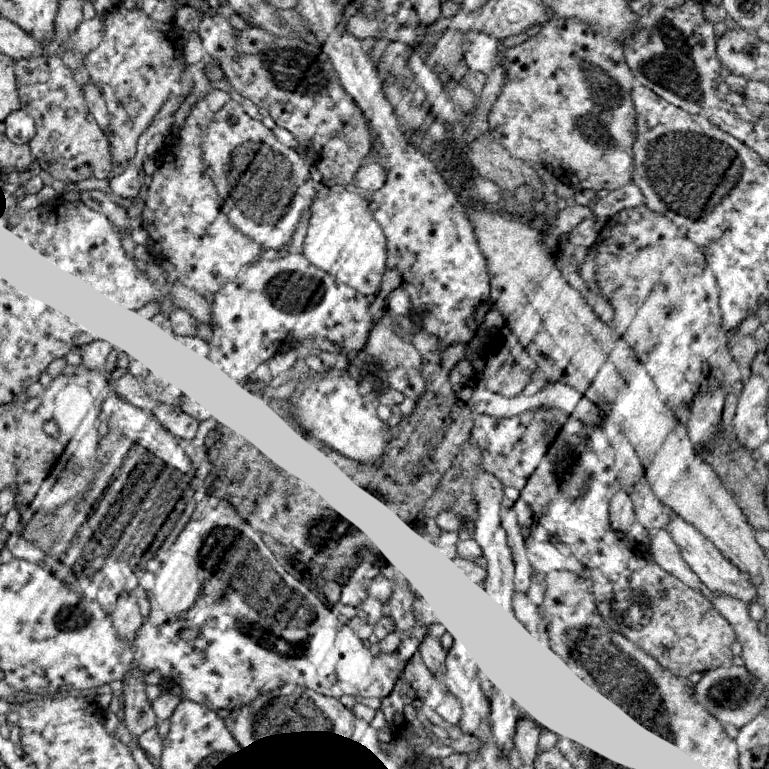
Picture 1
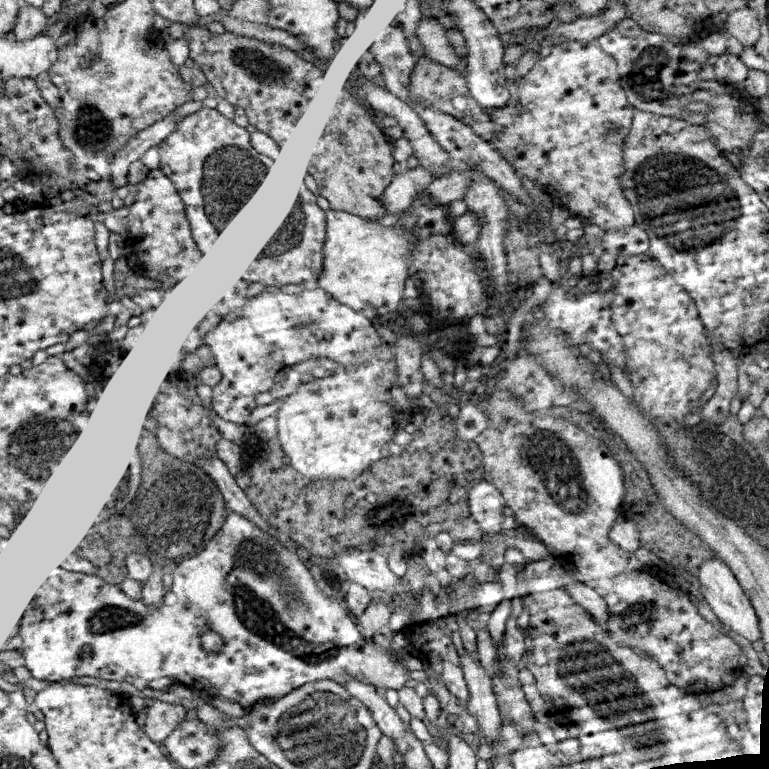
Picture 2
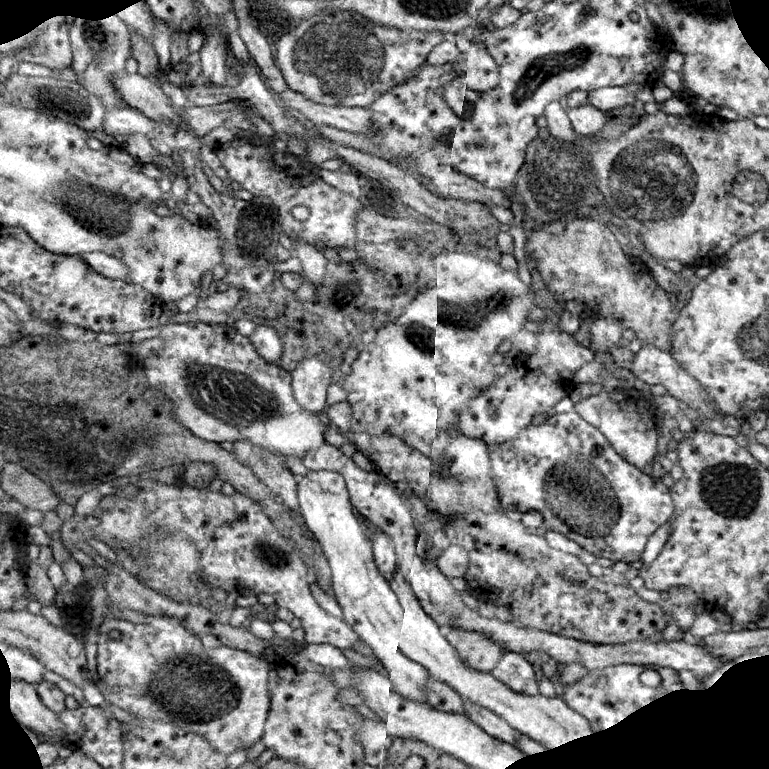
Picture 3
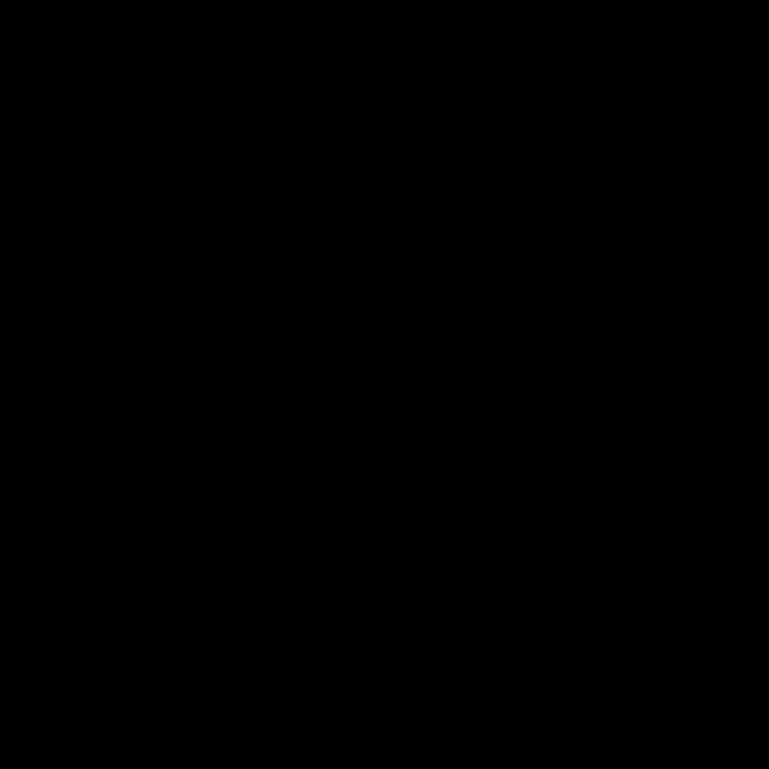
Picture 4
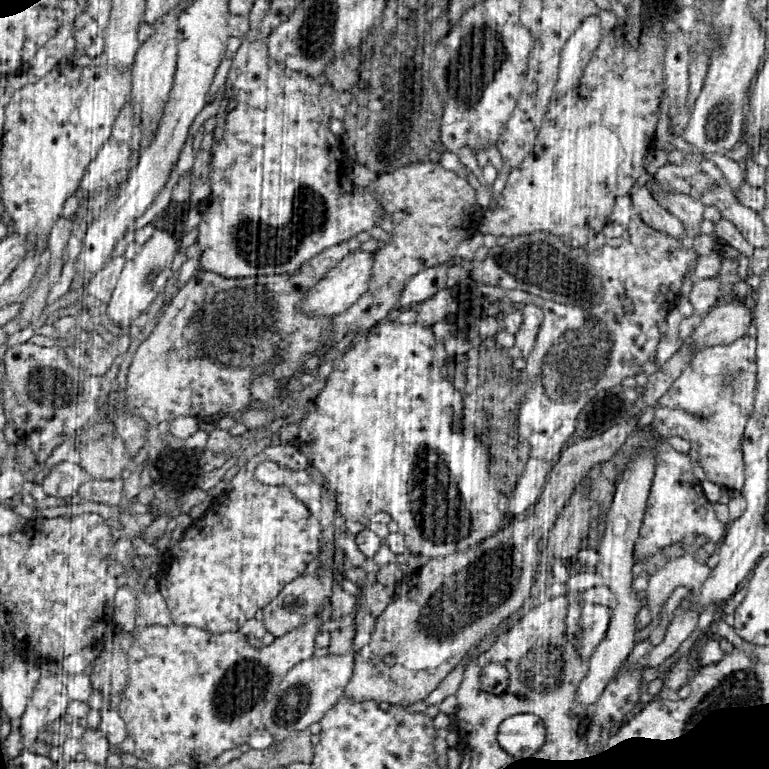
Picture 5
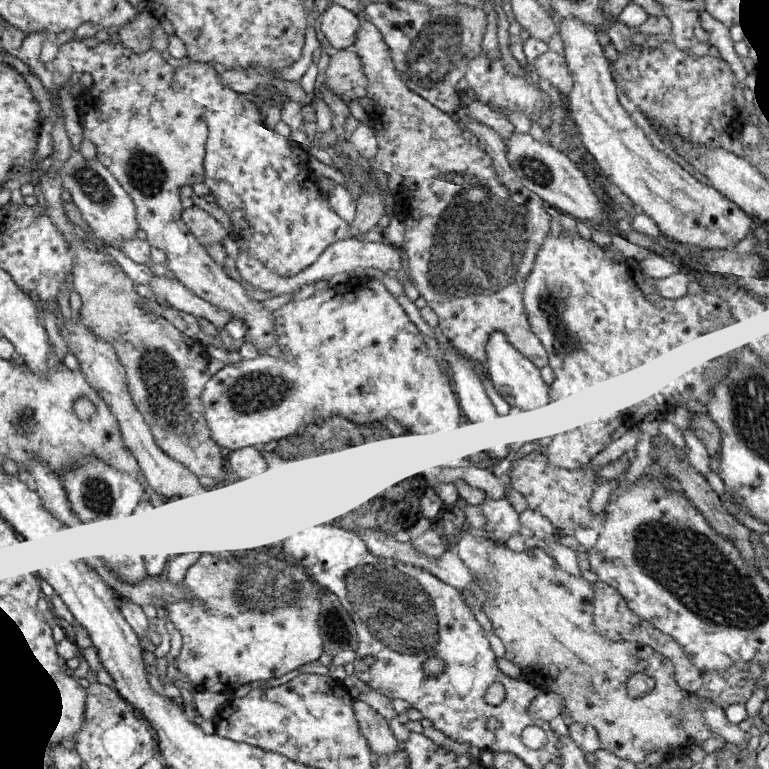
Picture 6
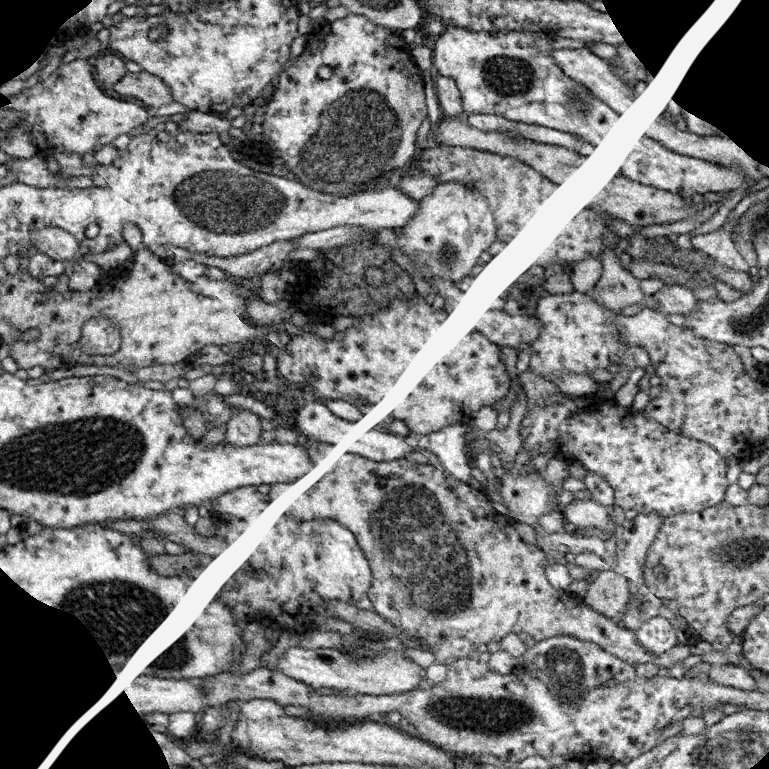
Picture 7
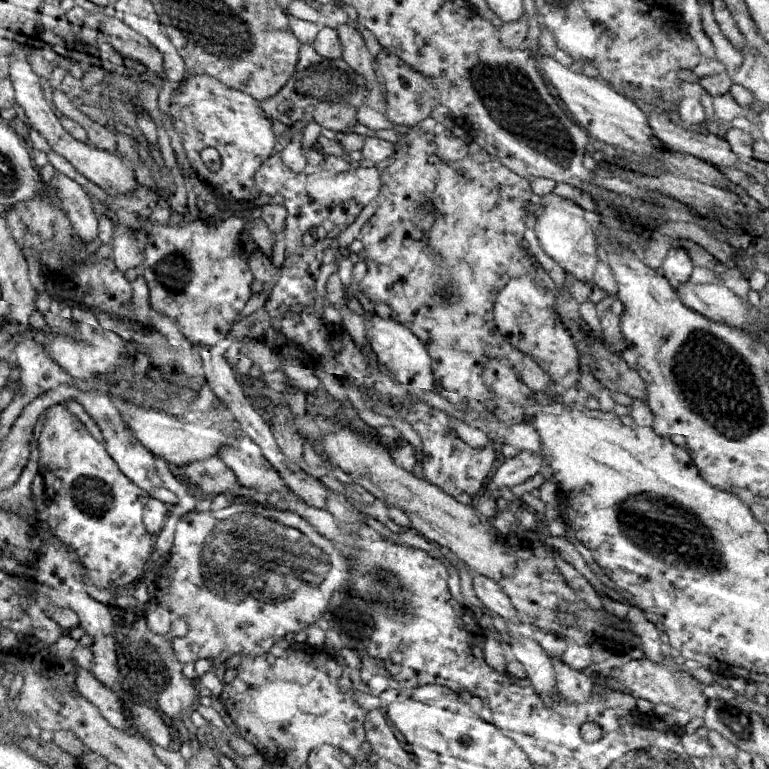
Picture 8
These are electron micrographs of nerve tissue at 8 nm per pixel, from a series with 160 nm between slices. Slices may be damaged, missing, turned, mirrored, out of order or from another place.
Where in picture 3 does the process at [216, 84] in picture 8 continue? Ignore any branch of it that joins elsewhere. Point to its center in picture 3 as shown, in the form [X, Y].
[611, 508]

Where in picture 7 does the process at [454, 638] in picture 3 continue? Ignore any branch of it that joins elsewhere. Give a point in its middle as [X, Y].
[607, 593]

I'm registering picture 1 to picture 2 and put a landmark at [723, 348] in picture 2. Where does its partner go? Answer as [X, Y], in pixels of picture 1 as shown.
[731, 303]

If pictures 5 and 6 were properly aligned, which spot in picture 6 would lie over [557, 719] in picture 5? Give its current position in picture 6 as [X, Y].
[30, 462]

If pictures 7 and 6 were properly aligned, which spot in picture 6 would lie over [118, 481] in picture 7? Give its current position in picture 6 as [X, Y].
[674, 518]

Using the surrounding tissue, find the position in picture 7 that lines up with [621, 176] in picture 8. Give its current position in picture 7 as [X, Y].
[364, 731]

